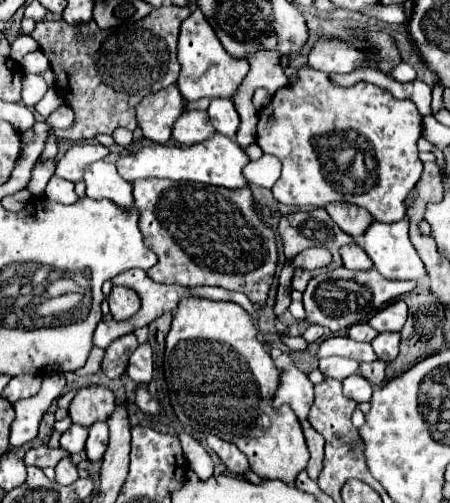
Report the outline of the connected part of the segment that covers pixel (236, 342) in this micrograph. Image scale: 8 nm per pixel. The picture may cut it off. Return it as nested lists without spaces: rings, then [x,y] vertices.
[[[197,297],[183,299],[177,307],[171,331],[167,335],[163,373],[169,387],[173,411],[183,425],[201,433],[215,433],[217,437],[235,443],[247,455],[251,471],[255,471],[259,477],[281,479],[289,485],[295,483],[297,473],[305,469],[309,461],[303,429],[289,405],[283,405],[279,409],[273,407],[281,371],[275,367],[265,345],[257,341],[257,329],[253,327],[253,321],[243,307],[239,307],[237,303]]]

